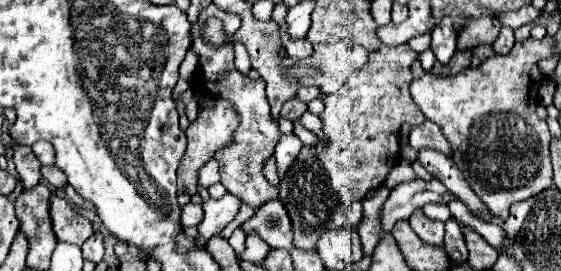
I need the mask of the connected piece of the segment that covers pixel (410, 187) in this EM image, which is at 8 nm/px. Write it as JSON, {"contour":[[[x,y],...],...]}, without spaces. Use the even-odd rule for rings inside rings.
{"contour":[[[432,178],[430,182],[426,180],[408,180],[408,182],[402,182],[398,184],[390,198],[384,202],[382,206],[382,214],[380,214],[380,230],[384,232],[390,232],[392,226],[398,222],[398,220],[408,220],[410,214],[428,204],[428,202],[444,202],[448,204],[454,196],[446,192],[444,184],[440,184],[440,180]]]}

